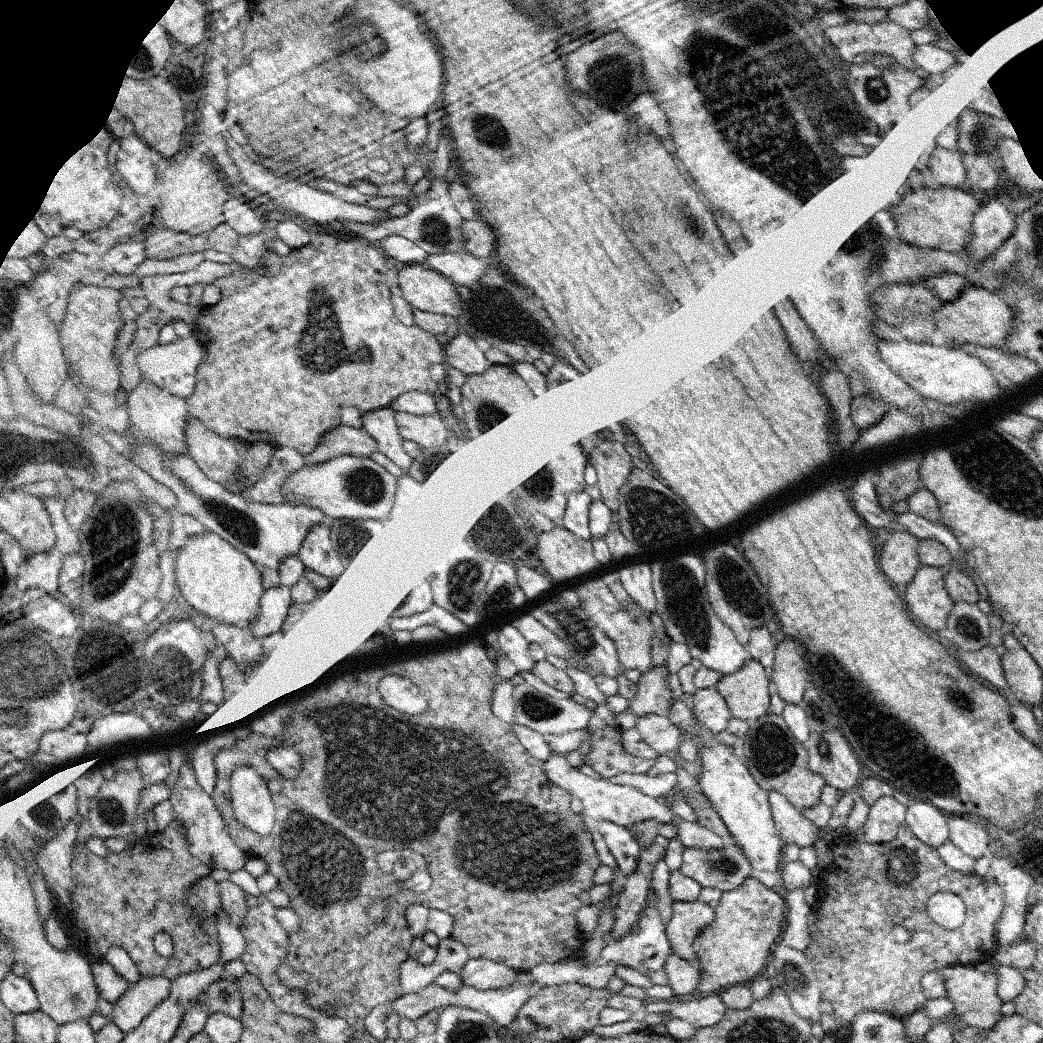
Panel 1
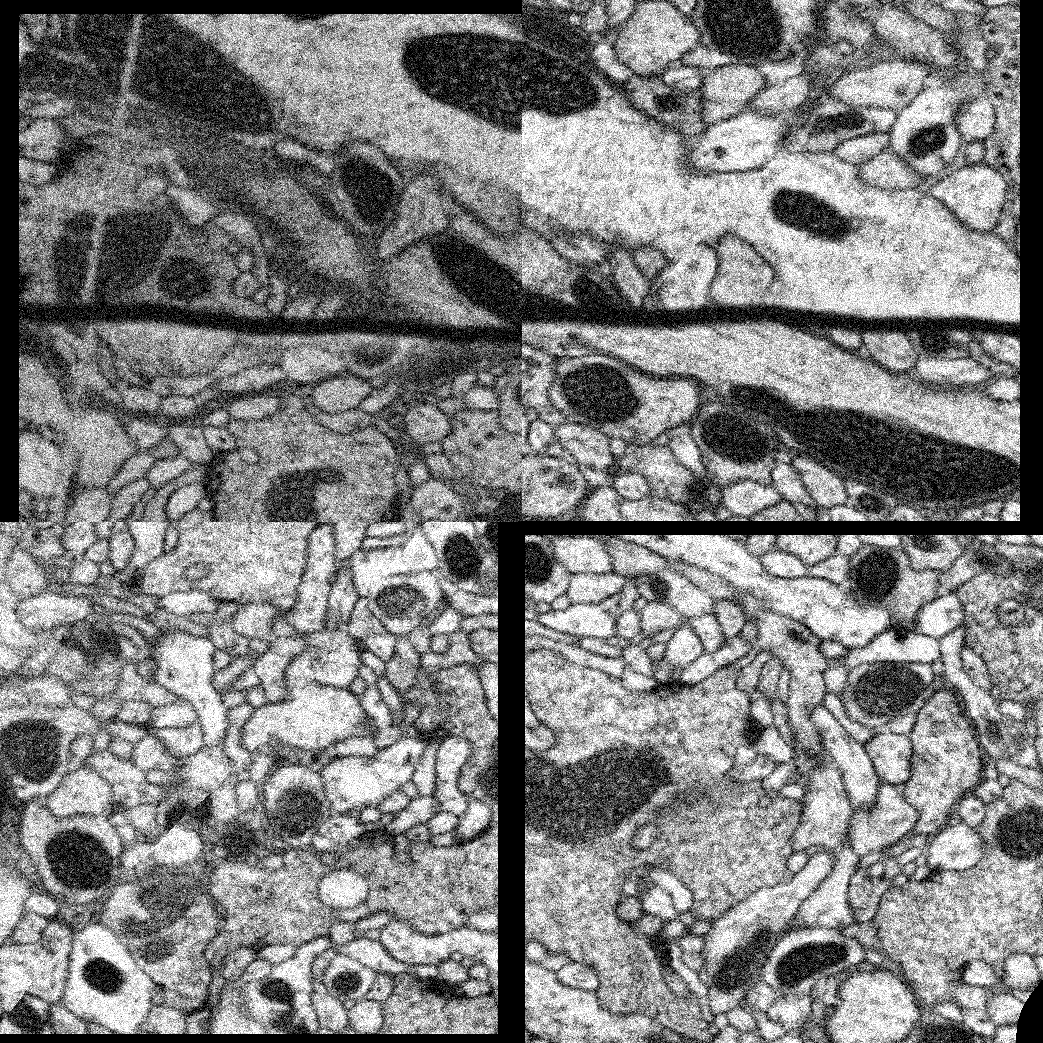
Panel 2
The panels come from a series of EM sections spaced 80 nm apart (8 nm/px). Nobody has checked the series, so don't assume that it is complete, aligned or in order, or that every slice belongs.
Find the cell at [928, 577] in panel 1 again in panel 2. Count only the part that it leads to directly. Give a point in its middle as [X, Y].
[887, 344]

